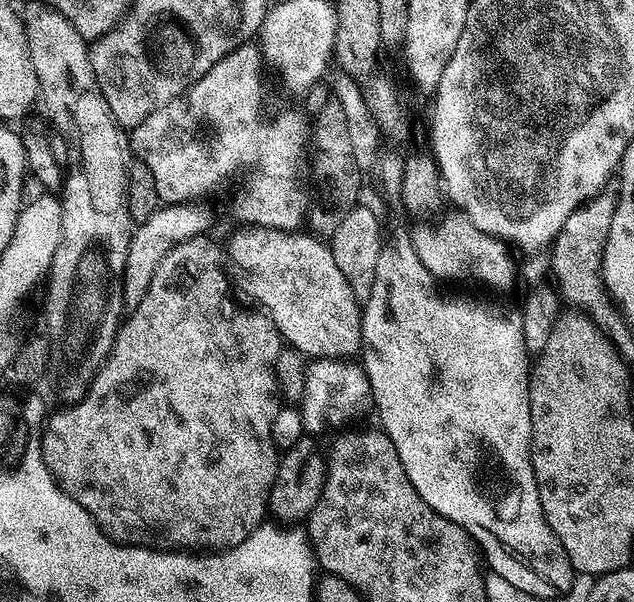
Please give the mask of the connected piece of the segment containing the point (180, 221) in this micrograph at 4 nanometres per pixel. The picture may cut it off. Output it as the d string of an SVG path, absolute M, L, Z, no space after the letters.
M196 201L162 205L146 222L140 223L134 229L123 271L123 281L125 280L123 298L126 303L135 304L145 295L151 284L151 276L155 276L155 268L163 260L163 256L167 256L167 252L175 248L175 244L183 240L200 238L208 231L205 229L212 224L213 214L207 207L201 205L205 204Z

